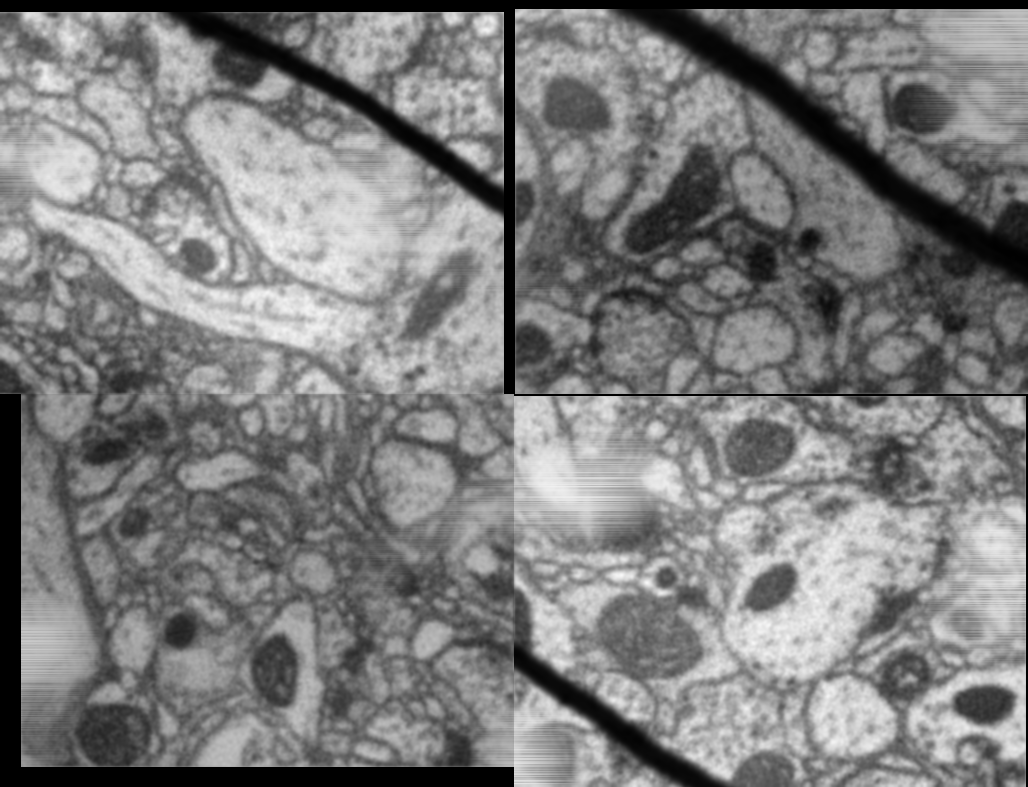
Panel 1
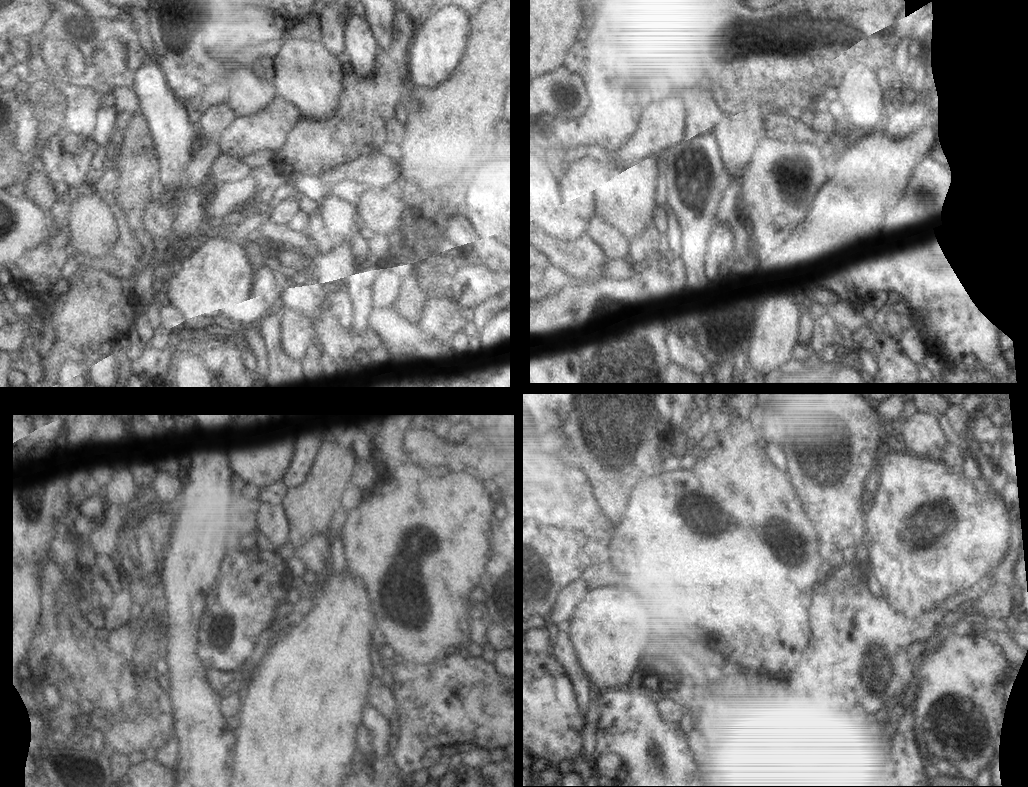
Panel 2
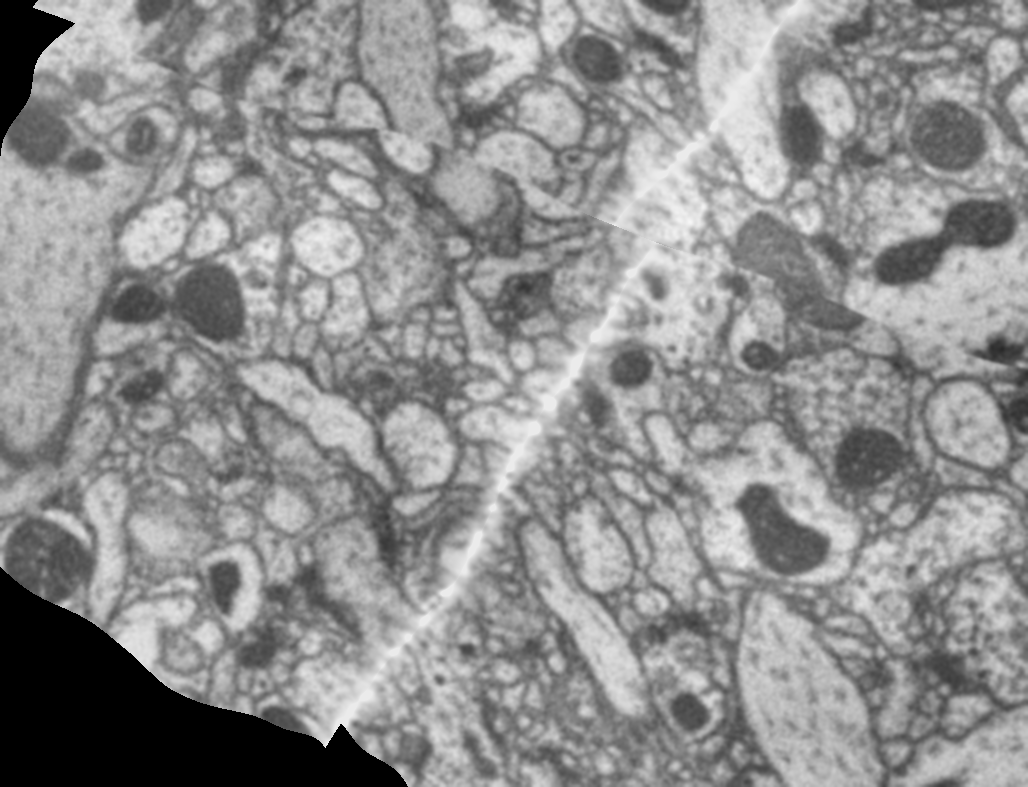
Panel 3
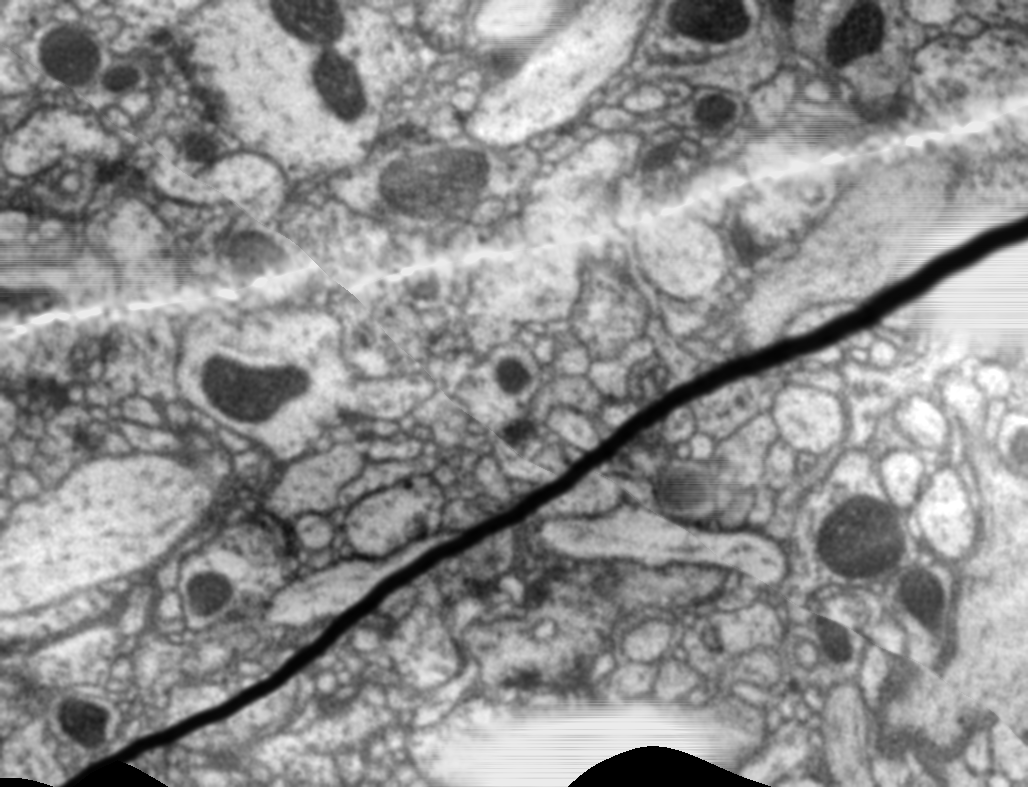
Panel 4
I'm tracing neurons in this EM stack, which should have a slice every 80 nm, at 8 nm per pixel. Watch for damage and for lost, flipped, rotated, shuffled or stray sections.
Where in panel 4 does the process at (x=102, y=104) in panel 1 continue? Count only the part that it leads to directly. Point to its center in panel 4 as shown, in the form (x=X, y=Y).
(x=310, y=486)

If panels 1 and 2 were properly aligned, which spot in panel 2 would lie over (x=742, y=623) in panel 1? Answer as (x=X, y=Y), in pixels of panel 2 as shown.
(x=657, y=498)

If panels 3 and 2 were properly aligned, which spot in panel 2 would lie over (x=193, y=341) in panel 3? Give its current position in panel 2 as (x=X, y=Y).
(x=141, y=31)

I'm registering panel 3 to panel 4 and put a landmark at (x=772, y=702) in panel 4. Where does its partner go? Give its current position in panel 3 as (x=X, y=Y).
(x=145, y=478)

